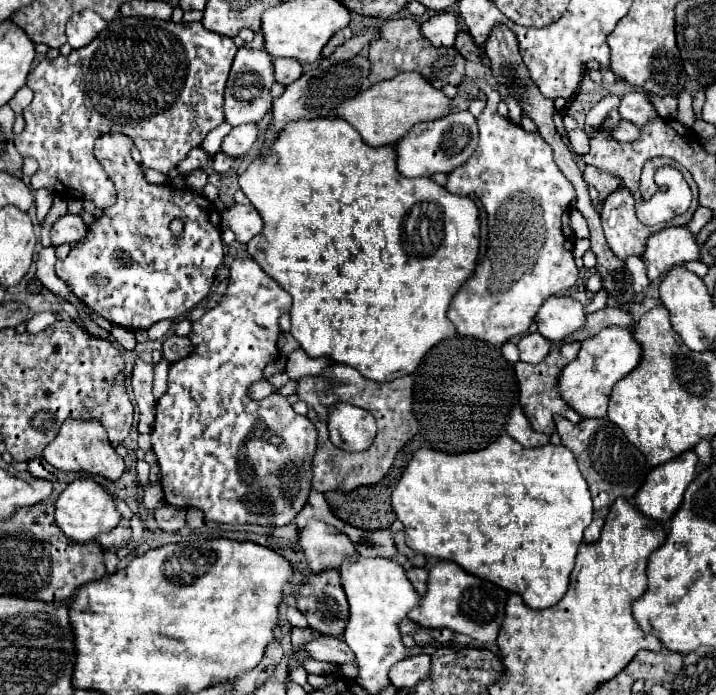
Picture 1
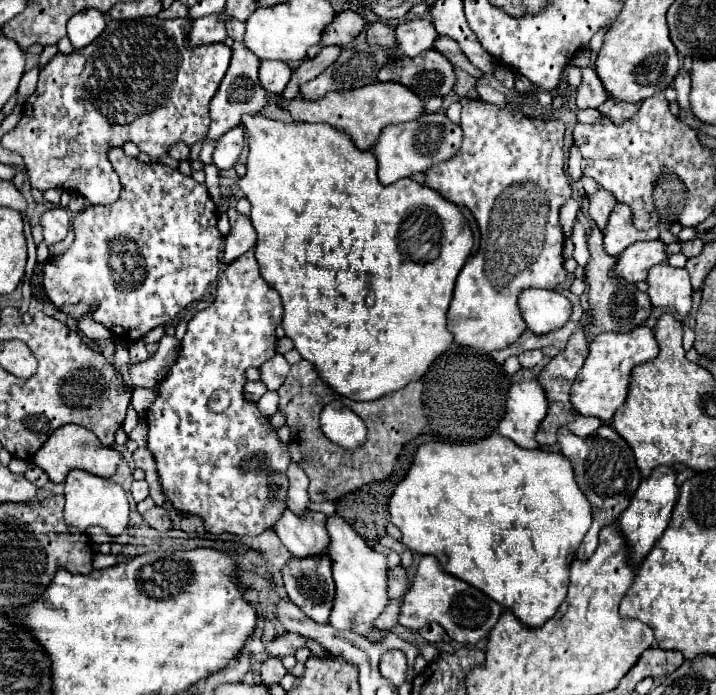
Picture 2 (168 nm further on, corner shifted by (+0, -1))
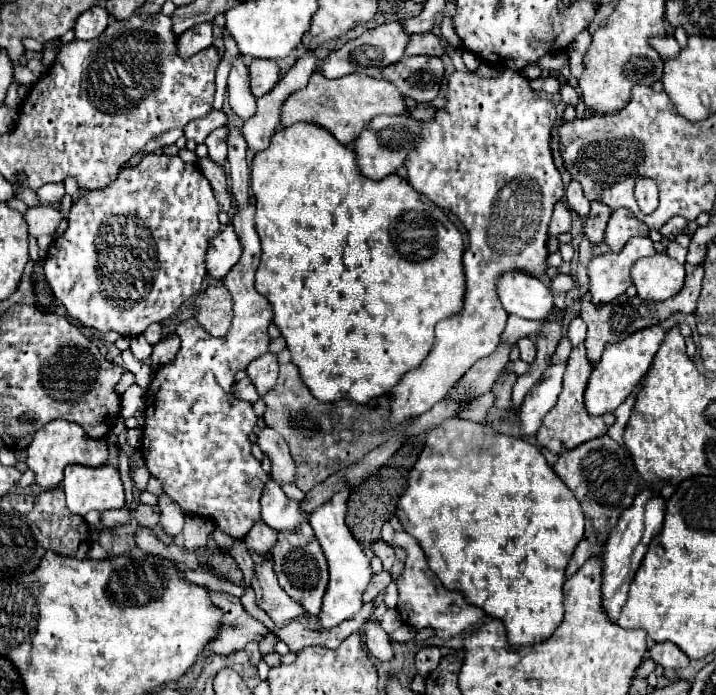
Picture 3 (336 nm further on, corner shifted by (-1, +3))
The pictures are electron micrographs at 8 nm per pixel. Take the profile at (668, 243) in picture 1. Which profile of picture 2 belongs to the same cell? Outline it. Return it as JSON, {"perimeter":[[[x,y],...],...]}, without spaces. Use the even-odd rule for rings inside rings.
{"perimeter":[[[644,240],[620,254],[614,272],[628,282],[640,282],[648,278],[648,268],[662,262],[668,262],[666,244],[662,240]]]}

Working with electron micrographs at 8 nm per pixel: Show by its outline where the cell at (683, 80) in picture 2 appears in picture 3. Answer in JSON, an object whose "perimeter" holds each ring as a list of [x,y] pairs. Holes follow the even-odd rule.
{"perimeter":[[[667,32],[665,36],[655,36],[655,38],[651,38],[651,44],[653,44],[653,48],[655,48],[663,58],[673,58],[673,56],[679,54],[679,44],[677,44],[677,40],[673,38],[671,32]]]}

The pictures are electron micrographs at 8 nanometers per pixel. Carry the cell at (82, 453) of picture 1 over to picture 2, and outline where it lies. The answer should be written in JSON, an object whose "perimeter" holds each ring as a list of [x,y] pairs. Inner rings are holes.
{"perimeter":[[[66,424],[62,428],[58,428],[46,442],[44,446],[36,452],[36,456],[32,458],[48,476],[52,482],[64,482],[70,470],[86,470],[90,474],[96,474],[100,478],[112,478],[118,464],[122,462],[122,454],[114,448],[106,448],[104,444],[100,444],[100,440],[96,440],[96,434],[90,432],[84,426],[78,424]]]}

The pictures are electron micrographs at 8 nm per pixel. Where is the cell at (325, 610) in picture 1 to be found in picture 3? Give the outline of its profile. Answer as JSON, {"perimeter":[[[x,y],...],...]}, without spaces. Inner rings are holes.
{"perimeter":[[[303,524],[301,528],[297,528],[297,532],[279,532],[277,542],[269,554],[275,564],[277,580],[279,580],[281,588],[287,592],[287,596],[293,596],[293,600],[297,600],[305,608],[307,614],[317,616],[321,610],[323,594],[327,590],[329,572],[327,572],[327,562],[325,562],[323,550],[321,550],[311,526]]]}

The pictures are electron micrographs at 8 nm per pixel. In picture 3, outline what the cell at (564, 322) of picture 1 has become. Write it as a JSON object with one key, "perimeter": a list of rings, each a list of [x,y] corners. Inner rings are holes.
{"perimeter":[[[507,272],[497,278],[497,294],[509,314],[545,320],[553,310],[551,288],[525,272]]]}

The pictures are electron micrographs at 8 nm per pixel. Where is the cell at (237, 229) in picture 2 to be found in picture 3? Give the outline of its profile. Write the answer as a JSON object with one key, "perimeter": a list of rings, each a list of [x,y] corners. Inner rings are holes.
{"perimeter":[[[227,224],[227,228],[219,232],[207,248],[207,254],[205,254],[207,274],[213,280],[223,280],[227,272],[237,264],[239,256],[241,256],[241,244],[237,242],[237,234],[233,226]]]}

